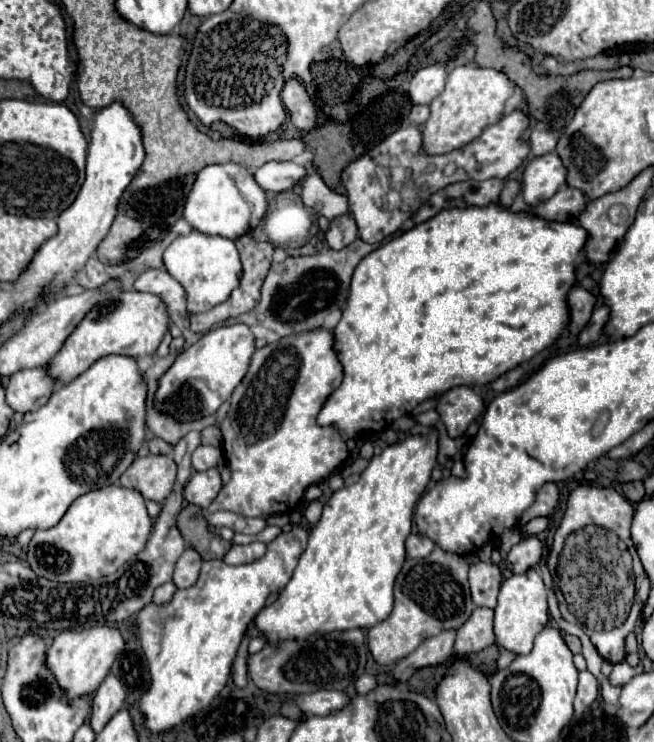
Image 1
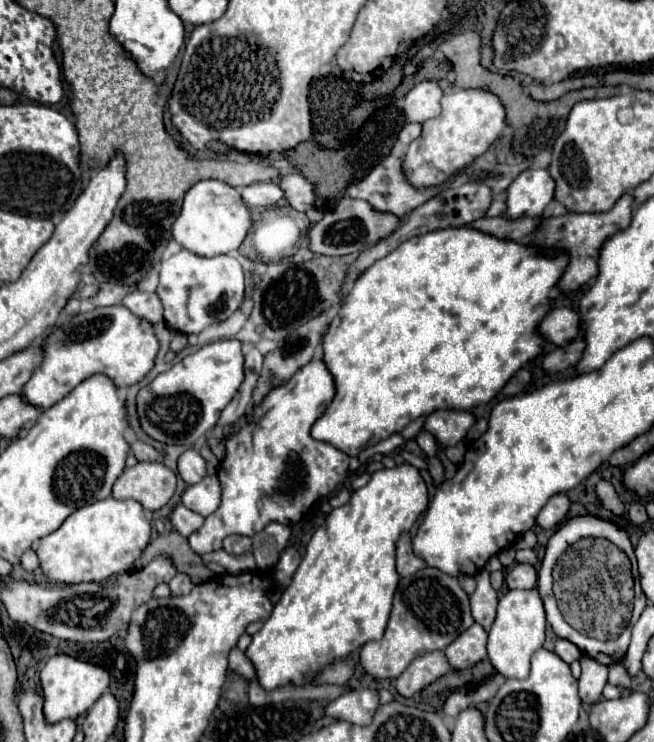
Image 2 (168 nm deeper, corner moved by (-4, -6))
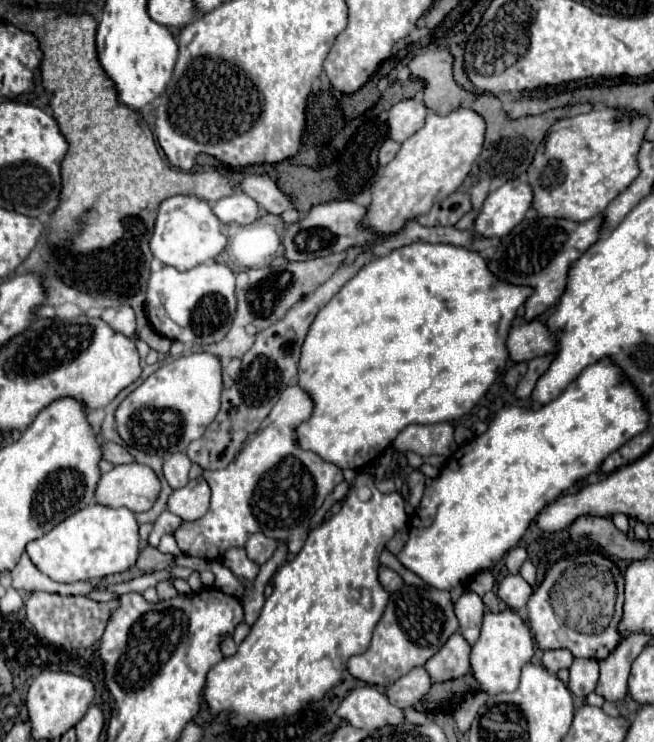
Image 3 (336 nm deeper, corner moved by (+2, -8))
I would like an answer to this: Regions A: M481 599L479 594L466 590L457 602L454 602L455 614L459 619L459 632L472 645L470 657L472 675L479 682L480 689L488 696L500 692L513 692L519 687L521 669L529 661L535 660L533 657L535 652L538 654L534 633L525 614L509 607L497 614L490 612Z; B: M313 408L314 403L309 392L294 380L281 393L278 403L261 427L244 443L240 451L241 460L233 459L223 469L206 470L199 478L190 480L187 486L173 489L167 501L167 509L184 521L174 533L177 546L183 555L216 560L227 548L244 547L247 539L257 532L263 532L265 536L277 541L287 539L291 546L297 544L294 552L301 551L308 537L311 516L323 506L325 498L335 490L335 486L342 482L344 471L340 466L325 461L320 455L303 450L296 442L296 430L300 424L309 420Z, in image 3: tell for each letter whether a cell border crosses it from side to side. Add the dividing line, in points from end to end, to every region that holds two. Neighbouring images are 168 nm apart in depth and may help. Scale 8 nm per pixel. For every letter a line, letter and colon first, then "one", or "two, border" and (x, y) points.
A: two, border (487, 610), (483, 614), (478, 638), (471, 644)
B: two, border (202, 475), (211, 492), (208, 510), (197, 519), (184, 521)

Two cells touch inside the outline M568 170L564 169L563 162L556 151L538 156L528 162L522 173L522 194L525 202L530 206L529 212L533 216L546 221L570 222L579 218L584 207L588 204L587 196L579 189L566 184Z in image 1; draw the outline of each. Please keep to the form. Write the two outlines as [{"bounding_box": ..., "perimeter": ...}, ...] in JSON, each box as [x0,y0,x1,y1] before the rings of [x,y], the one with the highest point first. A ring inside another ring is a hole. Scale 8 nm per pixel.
[{"bounding_box":[520,151,567,207],"perimeter":[[[556,151],[530,160],[520,179],[523,199],[530,207],[547,201],[560,186],[566,184],[567,173]]]},{"bounding_box":[529,184,588,222],"perimeter":[[[565,184],[547,201],[530,207],[529,212],[546,221],[570,222],[579,218],[587,204],[588,199],[583,191]]]}]

